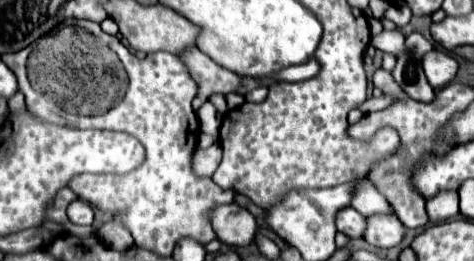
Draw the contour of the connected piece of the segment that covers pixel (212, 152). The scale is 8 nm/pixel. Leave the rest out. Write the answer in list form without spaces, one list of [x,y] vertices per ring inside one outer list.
[[[211,145],[207,149],[197,149],[195,157],[193,157],[193,165],[195,165],[195,173],[199,175],[213,175],[213,171],[217,169],[221,161],[221,149],[219,145]]]

